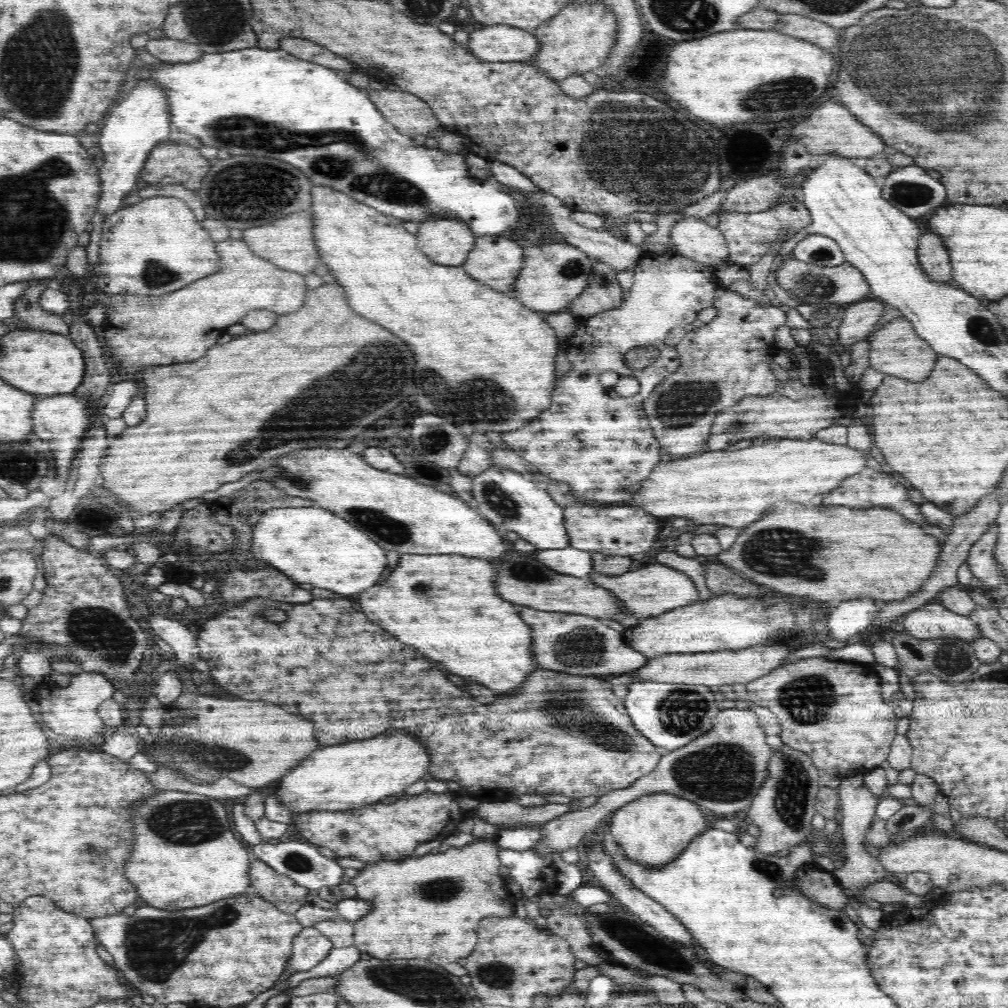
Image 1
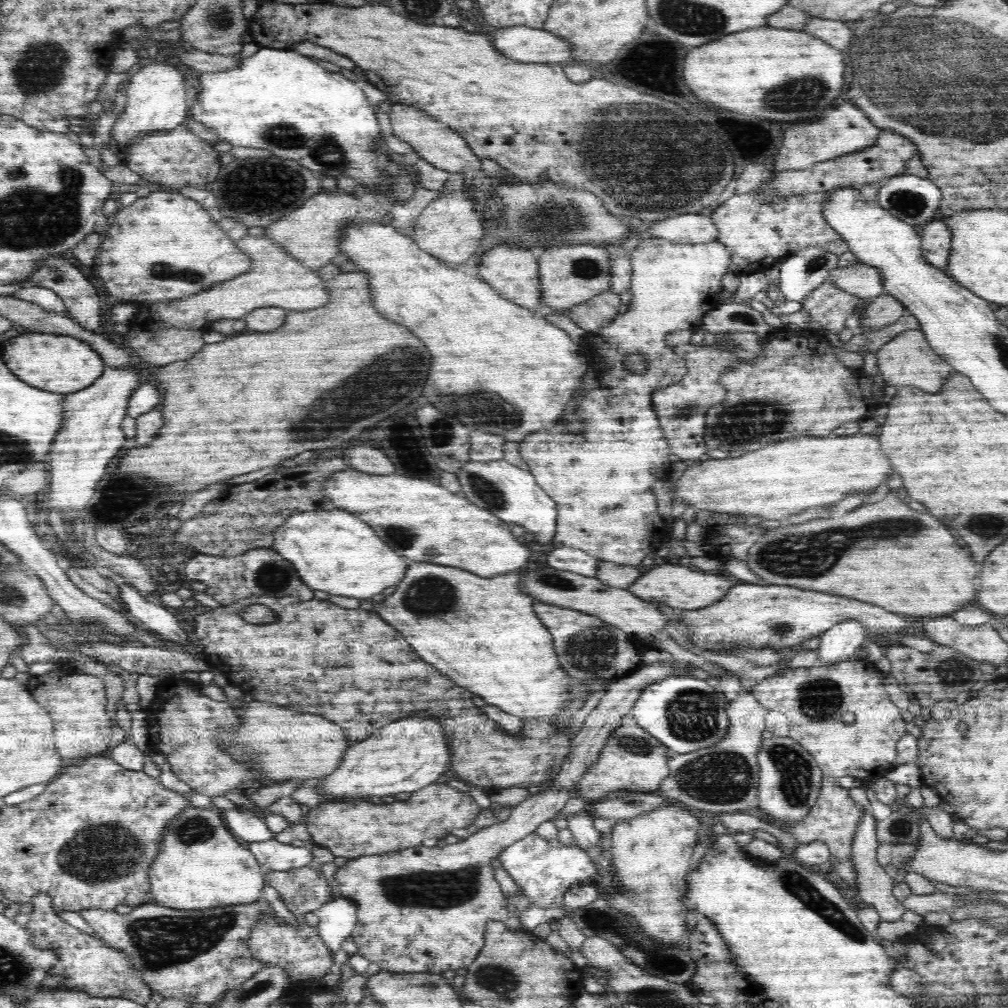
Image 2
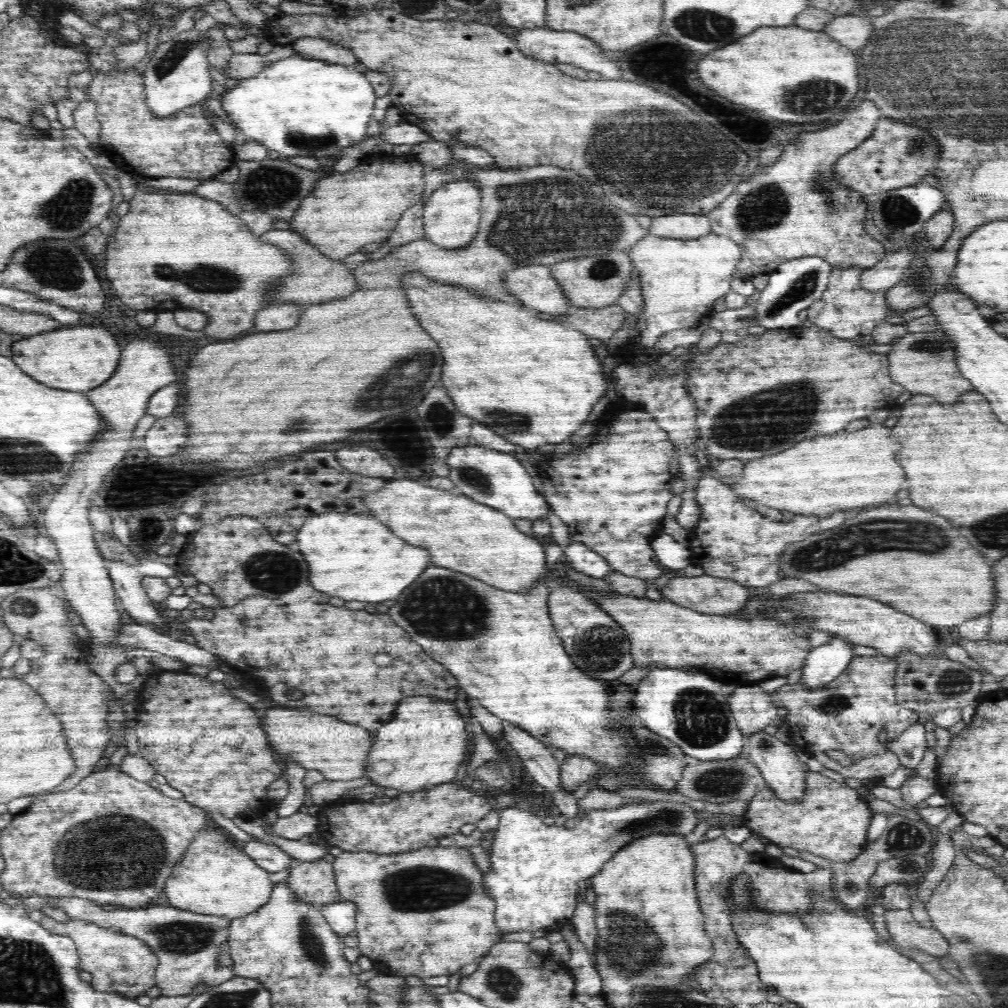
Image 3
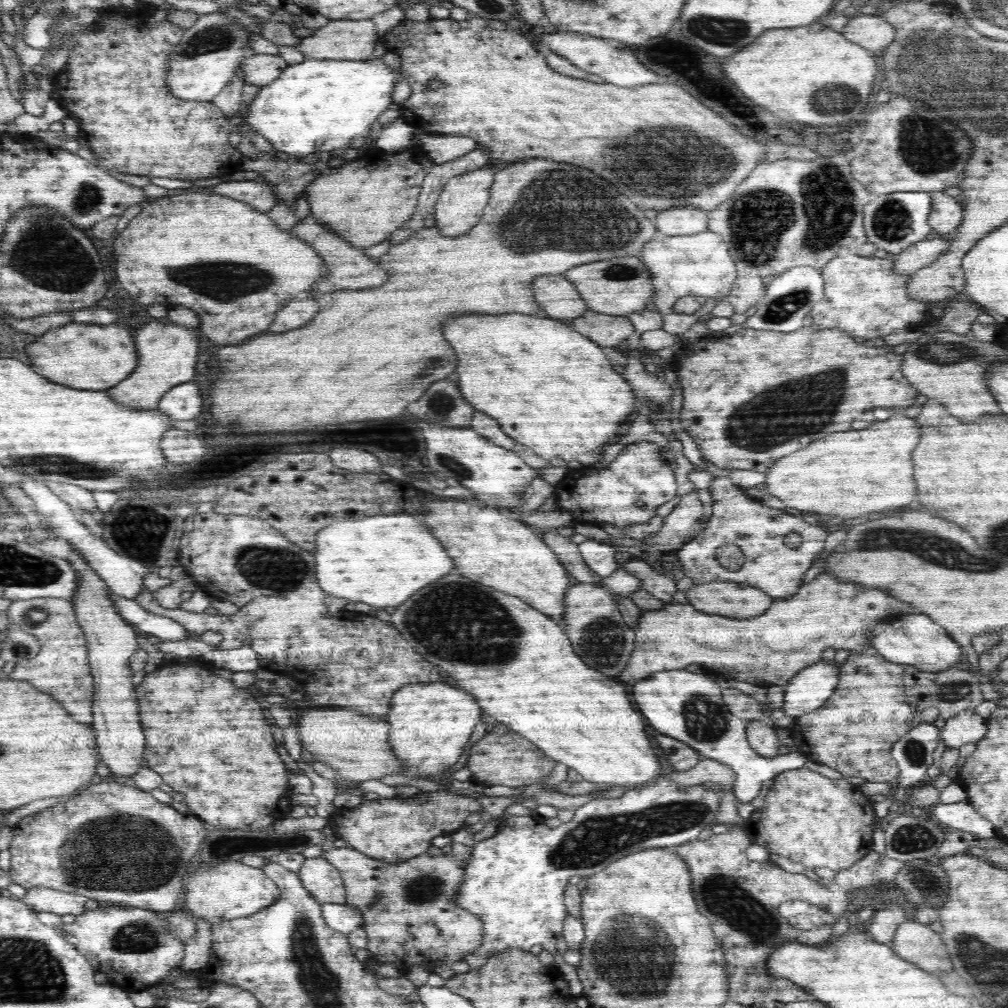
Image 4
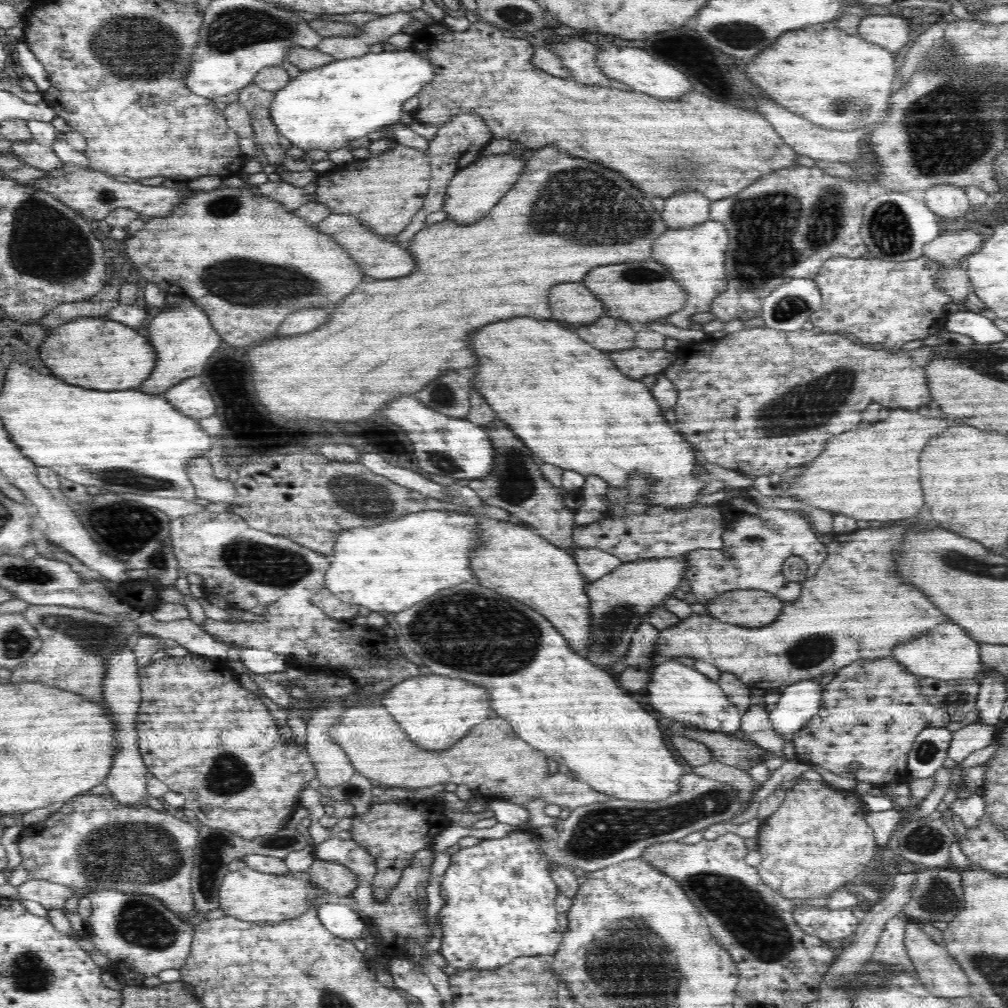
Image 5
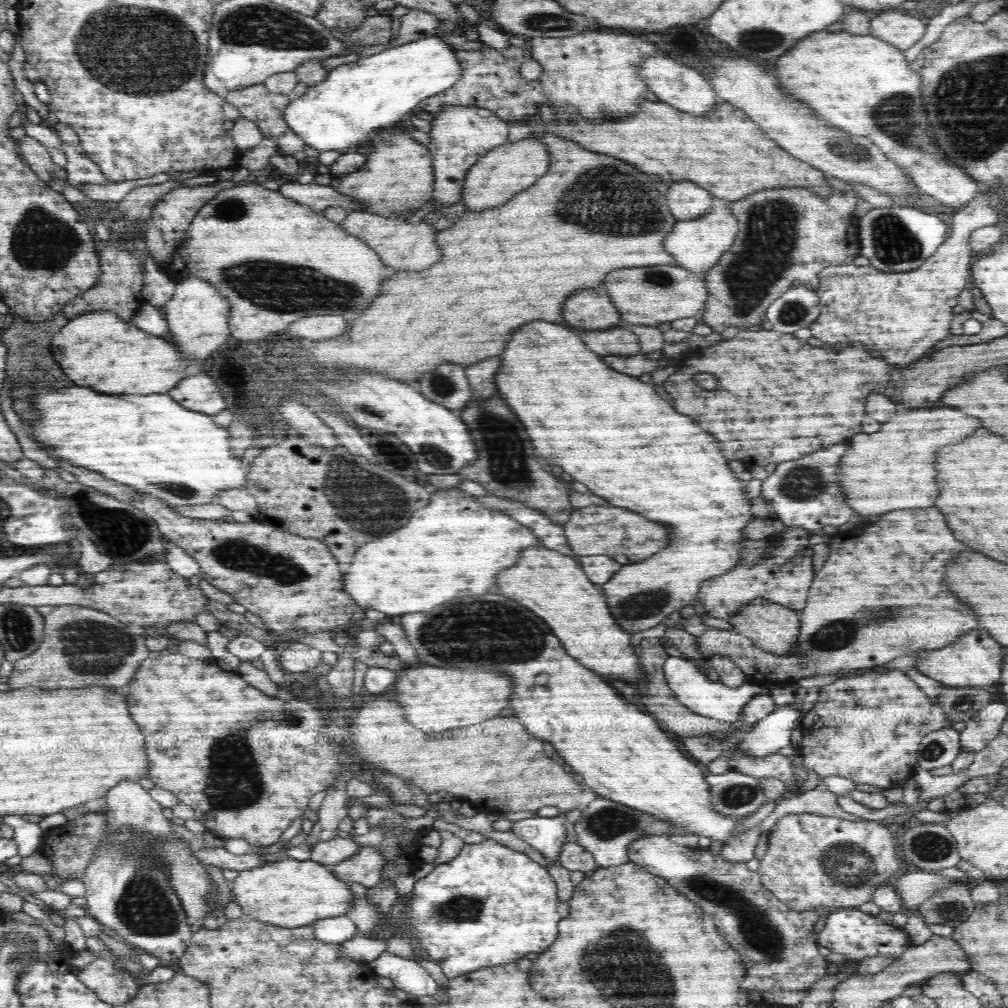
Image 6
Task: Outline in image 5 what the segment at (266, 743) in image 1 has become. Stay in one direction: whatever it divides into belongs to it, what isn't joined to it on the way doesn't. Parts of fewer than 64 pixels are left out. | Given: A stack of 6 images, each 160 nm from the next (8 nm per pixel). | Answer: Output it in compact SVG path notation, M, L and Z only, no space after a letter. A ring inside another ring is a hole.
M375 701L366 706L352 706L346 708L344 716L330 728L330 737L334 743L338 743L340 748L346 752L348 759L352 763L356 772L366 778L380 782L382 787L398 788L428 788L435 784L464 784L484 800L512 800L517 805L526 805L533 799L540 799L546 805L555 804L562 809L569 809L571 812L583 805L606 802L612 797L594 790L580 778L573 779L566 773L548 772L548 762L542 751L536 750L531 744L518 738L514 734L514 728L508 726L506 720L502 718L488 718L482 724L474 726L458 744L454 744L450 750L444 752L426 752L418 748L412 740L408 740L406 732L402 732L399 724L396 724L394 717L388 714L388 709Z

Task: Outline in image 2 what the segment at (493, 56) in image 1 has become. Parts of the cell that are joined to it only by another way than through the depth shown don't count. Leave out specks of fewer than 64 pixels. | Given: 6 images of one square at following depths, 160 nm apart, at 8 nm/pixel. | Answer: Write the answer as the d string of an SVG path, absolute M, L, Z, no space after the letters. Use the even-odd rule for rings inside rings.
M518 25L498 29L491 34L492 39L494 39L494 47L508 59L538 64L565 64L572 60L572 45L570 45L570 42L558 35L546 32L544 28L537 29L536 27L530 28L526 25Z

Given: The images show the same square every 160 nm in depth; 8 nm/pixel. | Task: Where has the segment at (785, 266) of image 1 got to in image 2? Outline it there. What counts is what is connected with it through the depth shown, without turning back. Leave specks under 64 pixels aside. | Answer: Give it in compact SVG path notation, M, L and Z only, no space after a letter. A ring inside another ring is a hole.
M862 262L846 268L837 266L830 270L826 281L832 281L840 290L867 301L885 293L882 273L878 268Z

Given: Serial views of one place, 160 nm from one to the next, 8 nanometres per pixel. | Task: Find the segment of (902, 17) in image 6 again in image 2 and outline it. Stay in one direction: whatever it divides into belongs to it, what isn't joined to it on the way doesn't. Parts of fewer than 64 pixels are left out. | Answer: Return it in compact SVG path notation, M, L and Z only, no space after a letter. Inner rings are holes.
M812 17L803 31L825 40L826 43L838 50L844 50L852 42L852 32L850 32L848 23L839 20Z

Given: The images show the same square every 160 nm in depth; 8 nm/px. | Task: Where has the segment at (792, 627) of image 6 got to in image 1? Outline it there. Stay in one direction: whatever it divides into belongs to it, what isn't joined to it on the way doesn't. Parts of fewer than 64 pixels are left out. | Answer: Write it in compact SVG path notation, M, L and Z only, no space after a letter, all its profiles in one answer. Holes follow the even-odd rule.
M661 563L639 564L630 572L620 574L620 576L602 576L597 572L592 572L588 578L595 585L602 586L616 594L626 614L633 614L639 619L658 616L666 611L674 610L674 608L700 602L698 588L692 579L682 571L677 571Z

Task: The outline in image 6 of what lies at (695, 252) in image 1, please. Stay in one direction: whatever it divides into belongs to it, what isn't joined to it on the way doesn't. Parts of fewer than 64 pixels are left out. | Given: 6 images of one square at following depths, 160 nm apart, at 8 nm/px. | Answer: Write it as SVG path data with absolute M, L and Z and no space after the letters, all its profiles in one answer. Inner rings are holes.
M678 181L668 188L668 206L677 221L701 217L713 207L714 197L705 188L690 181Z

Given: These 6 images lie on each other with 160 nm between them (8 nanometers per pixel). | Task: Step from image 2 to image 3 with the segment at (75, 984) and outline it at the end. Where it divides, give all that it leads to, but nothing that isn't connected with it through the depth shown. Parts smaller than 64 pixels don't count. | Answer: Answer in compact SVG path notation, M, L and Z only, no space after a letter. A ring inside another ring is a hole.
M44 915L40 924L45 930L69 937L75 943L80 957L80 970L92 974L90 985L100 992L118 992L123 997L136 1000L152 986L156 986L158 955L142 940L83 920L58 922Z

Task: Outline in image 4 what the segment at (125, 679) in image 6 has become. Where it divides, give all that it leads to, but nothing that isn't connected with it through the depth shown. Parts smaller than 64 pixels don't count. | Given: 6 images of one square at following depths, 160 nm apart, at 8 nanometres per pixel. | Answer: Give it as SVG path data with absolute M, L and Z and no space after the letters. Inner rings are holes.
M38 598L12 601L7 609L10 625L33 634L40 643L40 650L32 660L16 664L10 679L26 681L60 702L72 718L86 725L93 724L94 683L89 665L88 641L80 628L72 601L58 598Z

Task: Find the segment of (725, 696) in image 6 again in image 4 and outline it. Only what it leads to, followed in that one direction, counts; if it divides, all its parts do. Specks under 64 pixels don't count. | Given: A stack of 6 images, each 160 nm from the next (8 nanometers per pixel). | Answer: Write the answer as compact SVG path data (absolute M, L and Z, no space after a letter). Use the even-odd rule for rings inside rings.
M697 668L655 672L634 686L638 710L648 718L650 726L694 748L703 758L718 760L736 773L734 794L739 801L738 813L745 822L757 810L753 801L763 797L762 784L776 779L781 772L804 767L808 761L800 751L792 750L776 758L764 757L750 746L746 719L735 717L725 706L722 687L709 677L708 671Z

